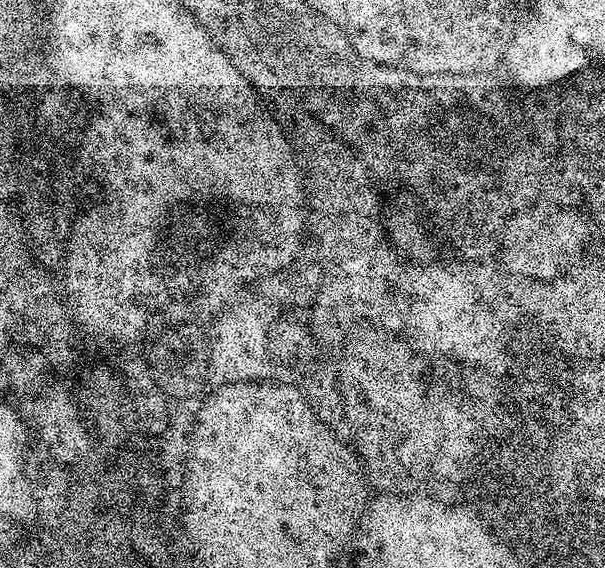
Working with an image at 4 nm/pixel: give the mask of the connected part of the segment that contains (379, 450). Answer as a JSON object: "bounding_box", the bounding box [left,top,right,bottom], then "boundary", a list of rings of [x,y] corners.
{"bounding_box":[339,325,501,501],"boundary":[[[358,325],[349,332],[348,339],[343,344],[339,359],[339,378],[341,380],[341,396],[343,397],[343,409],[349,422],[348,434],[353,434],[352,442],[361,460],[361,465],[365,469],[368,482],[372,484],[378,492],[386,495],[425,495],[428,499],[444,499],[446,501],[456,500],[456,495],[469,483],[469,478],[473,475],[473,466],[477,462],[482,462],[481,453],[488,452],[489,438],[493,435],[493,430],[497,427],[497,414],[501,411],[501,382],[498,376],[483,371],[479,367],[471,367],[468,363],[456,363],[453,359],[438,358],[437,363],[432,367],[430,360],[421,352],[413,348],[413,344],[401,339],[392,330],[381,325]]]}

